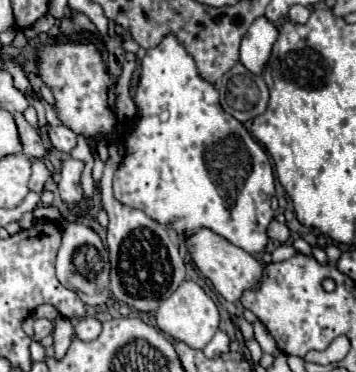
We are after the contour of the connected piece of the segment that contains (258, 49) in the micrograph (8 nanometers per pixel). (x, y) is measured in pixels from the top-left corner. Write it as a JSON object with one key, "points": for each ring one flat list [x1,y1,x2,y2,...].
{"points":[[258,18,246,32,240,46,240,62,256,76,264,74,272,46,278,38,278,30,266,18]]}

